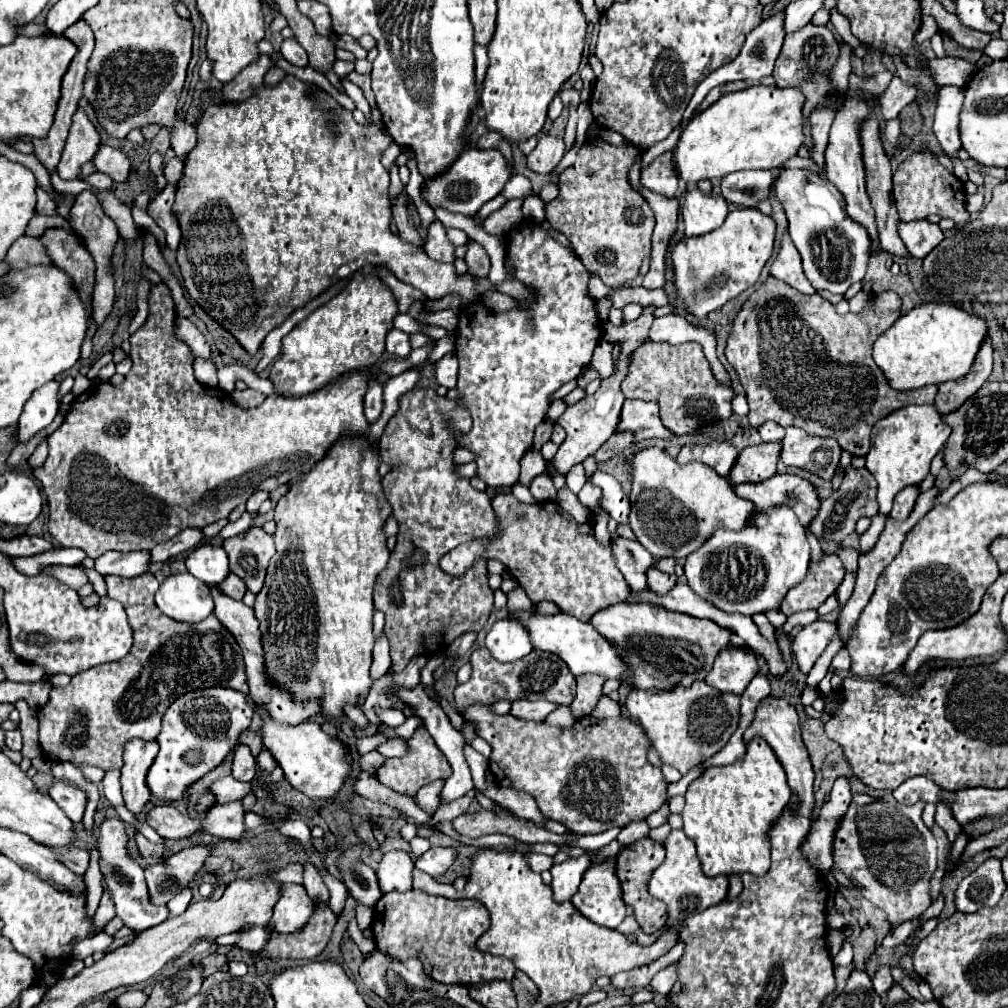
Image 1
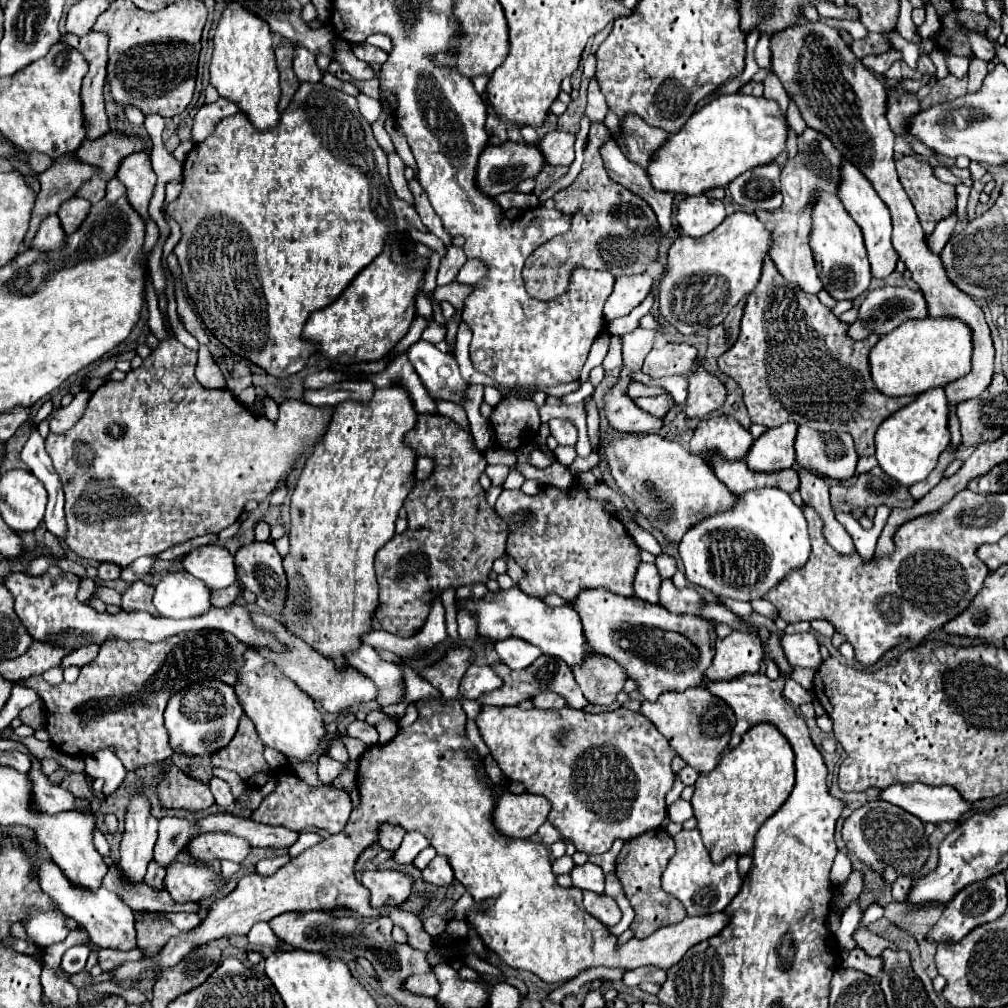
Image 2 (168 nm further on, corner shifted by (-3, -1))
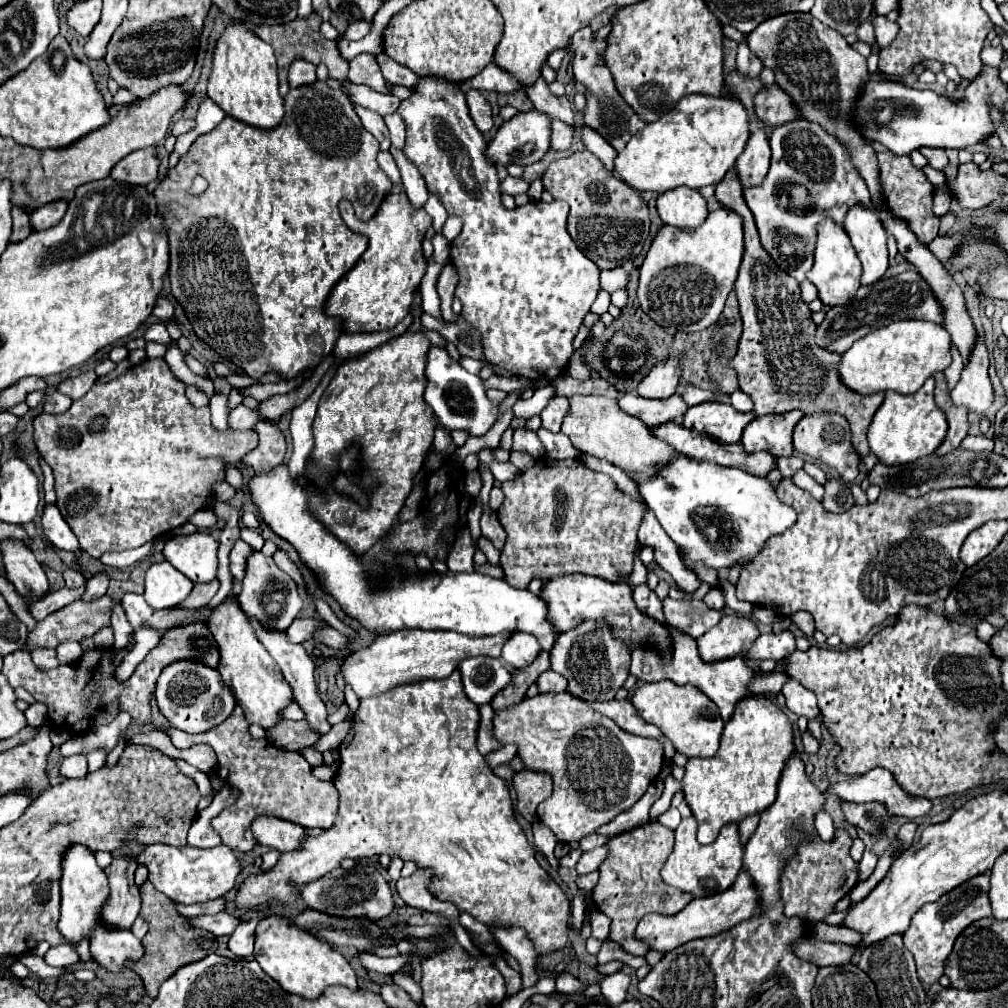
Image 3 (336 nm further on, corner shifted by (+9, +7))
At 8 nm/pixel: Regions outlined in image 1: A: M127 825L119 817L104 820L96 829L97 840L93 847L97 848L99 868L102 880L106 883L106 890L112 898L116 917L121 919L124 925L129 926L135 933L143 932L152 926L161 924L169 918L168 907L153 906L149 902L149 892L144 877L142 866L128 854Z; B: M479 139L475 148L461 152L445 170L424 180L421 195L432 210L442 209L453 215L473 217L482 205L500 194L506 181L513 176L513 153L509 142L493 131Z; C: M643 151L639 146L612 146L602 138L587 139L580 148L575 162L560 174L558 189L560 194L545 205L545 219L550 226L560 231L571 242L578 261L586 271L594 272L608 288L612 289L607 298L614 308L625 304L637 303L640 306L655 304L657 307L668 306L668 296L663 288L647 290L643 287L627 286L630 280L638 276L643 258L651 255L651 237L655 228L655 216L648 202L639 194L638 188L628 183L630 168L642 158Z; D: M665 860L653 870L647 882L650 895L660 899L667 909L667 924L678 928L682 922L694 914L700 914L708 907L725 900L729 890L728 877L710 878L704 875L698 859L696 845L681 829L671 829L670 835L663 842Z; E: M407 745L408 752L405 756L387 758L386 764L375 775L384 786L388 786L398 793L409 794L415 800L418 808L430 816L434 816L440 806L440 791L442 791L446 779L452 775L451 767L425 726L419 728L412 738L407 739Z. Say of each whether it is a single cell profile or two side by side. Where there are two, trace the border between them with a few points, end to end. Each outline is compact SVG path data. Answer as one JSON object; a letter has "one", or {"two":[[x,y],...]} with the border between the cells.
{"A":"one","B":{"two":[[475,147],[480,149],[496,149],[512,165]]},"C":"one","D":"one","E":{"two":[[445,780],[439,778],[425,783],[413,797]]}}

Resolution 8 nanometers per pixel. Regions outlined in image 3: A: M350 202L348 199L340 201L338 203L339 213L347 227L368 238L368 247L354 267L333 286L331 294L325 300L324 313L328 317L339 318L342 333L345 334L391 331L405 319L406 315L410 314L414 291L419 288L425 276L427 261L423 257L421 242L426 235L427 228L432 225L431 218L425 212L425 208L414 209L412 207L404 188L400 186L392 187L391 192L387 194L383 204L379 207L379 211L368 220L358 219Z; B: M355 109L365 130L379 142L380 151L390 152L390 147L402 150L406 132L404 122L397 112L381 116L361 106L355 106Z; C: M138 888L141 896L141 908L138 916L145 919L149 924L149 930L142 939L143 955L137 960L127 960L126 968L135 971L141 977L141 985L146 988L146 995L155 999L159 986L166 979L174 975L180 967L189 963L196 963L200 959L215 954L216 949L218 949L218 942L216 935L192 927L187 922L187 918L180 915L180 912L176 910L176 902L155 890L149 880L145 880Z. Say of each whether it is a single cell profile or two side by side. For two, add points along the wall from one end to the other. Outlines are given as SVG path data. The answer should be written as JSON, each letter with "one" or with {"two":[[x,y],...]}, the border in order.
{"A":"one","B":{"two":[[384,116],[383,121],[389,133],[389,141],[392,146]]},"C":"one"}

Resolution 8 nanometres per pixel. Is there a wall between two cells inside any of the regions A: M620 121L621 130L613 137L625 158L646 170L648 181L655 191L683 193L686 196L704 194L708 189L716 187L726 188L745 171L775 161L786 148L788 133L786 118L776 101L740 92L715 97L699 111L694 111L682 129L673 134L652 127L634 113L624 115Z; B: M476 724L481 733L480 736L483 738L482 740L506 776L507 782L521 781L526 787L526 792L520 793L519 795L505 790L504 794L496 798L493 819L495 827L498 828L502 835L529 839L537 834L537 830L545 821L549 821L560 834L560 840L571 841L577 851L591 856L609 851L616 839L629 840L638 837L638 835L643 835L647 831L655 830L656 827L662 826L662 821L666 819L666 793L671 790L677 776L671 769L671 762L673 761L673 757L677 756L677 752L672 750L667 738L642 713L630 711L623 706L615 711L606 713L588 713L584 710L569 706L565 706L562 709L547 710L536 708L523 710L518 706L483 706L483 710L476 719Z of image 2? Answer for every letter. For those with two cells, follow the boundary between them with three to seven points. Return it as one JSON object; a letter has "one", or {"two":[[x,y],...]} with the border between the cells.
{"A":{"two":[[669,133],[666,139],[650,155],[646,169]]},"B":{"two":[[526,792],[530,791],[544,796],[548,800],[551,805],[547,816],[548,820]]}}

